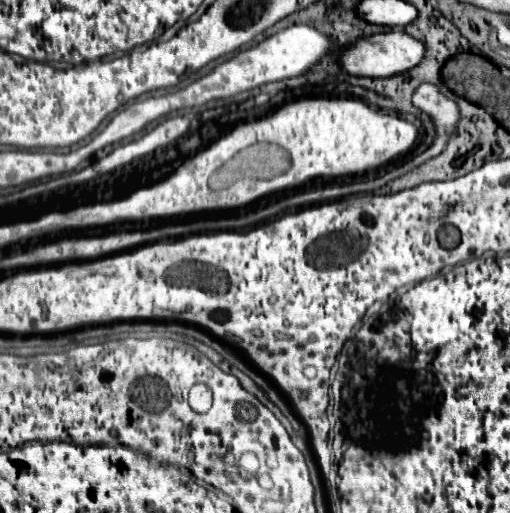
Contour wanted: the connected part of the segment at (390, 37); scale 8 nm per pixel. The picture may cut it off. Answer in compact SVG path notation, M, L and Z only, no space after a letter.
M394 29L390 33L380 33L380 35L358 39L354 47L342 53L340 65L350 75L358 75L358 77L394 77L394 75L406 73L414 69L416 65L420 65L424 57L426 57L426 45L422 41L416 41L404 29Z

